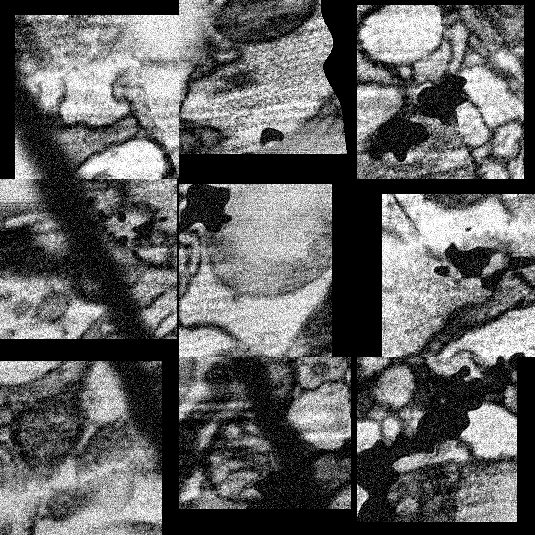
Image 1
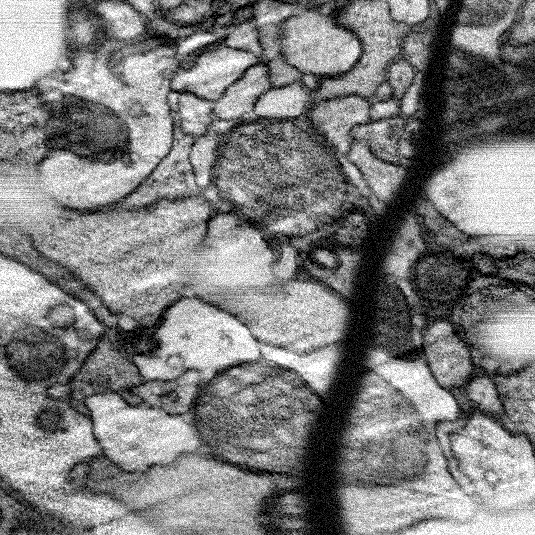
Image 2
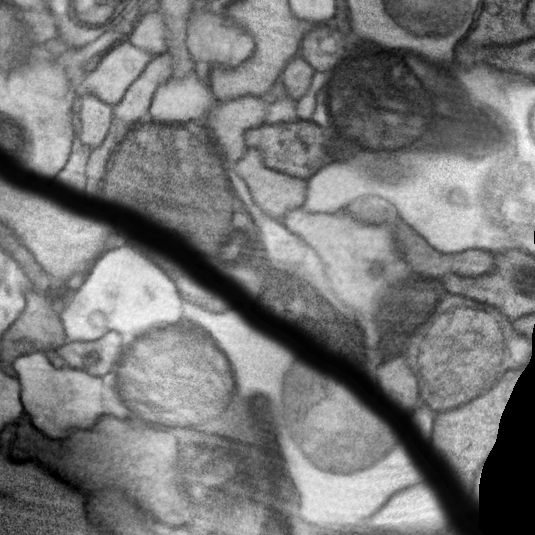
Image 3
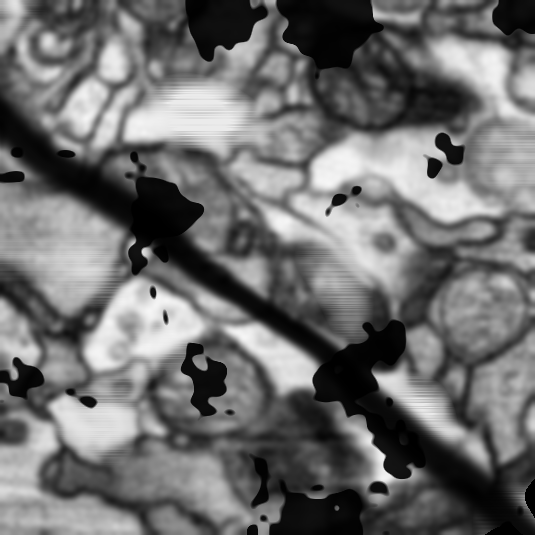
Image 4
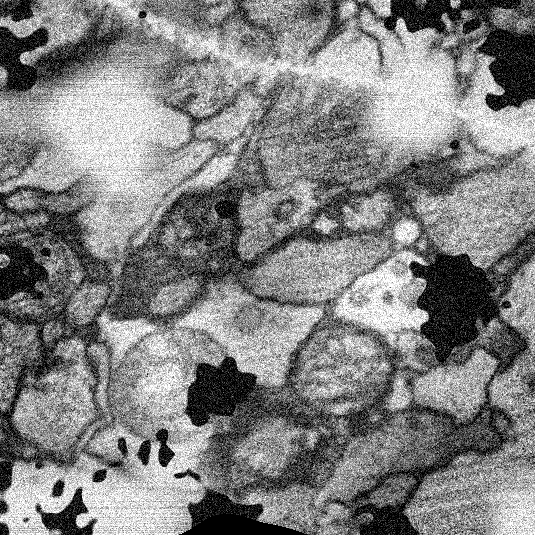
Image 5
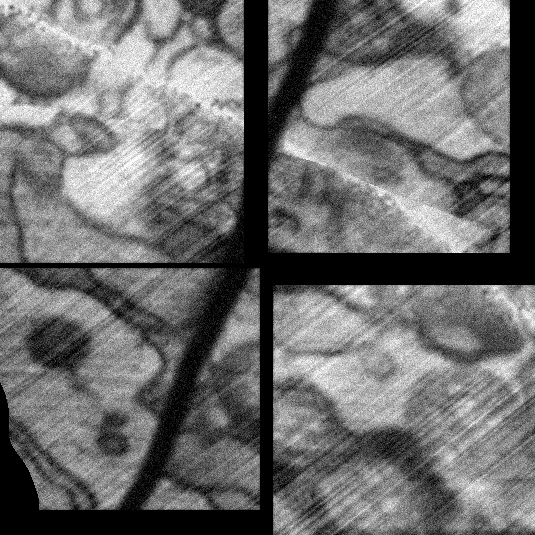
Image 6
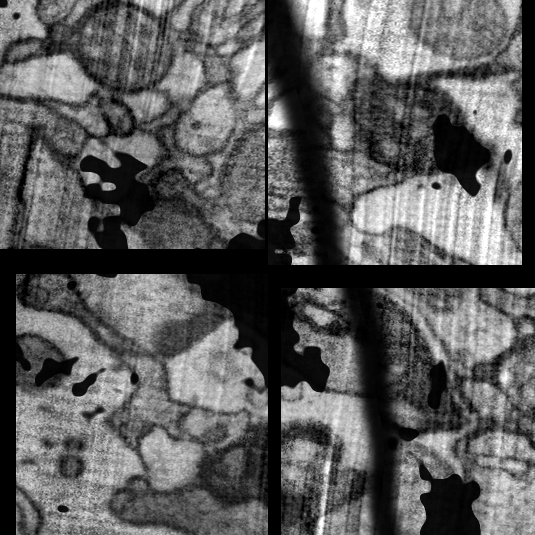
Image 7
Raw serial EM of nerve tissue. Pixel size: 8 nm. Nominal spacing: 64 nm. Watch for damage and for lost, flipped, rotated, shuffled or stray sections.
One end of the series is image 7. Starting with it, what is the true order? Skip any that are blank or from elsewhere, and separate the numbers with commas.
7, 6, 5, 4, 3, 2, 1

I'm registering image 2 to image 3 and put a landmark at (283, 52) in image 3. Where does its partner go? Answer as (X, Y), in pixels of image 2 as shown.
(387, 54)

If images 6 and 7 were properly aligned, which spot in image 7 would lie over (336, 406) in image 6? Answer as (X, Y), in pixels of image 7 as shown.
(349, 447)

